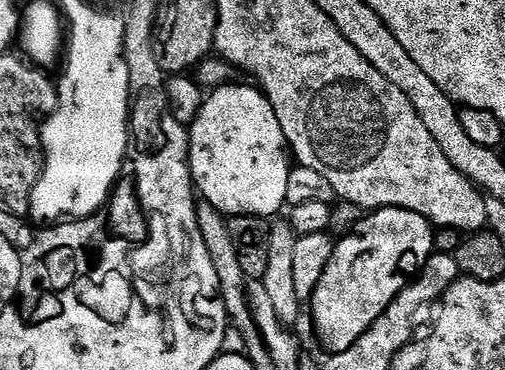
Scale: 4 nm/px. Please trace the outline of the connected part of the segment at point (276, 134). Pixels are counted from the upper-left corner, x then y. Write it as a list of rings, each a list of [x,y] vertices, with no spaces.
[[[238,81],[231,82],[224,87],[215,87],[202,100],[202,108],[196,117],[196,121],[191,123],[188,128],[190,137],[190,177],[194,180],[197,194],[201,196],[205,202],[210,203],[217,211],[229,217],[232,215],[260,215],[263,217],[274,217],[281,207],[287,206],[286,194],[288,193],[288,173],[292,166],[291,156],[288,154],[286,138],[284,137],[284,129],[280,129],[280,121],[276,121],[276,113],[272,109],[272,105],[266,100],[265,95],[257,86],[241,87]]]

